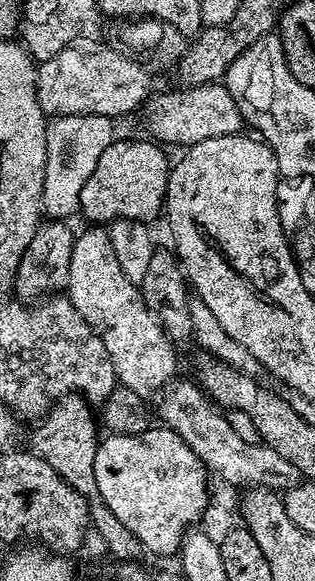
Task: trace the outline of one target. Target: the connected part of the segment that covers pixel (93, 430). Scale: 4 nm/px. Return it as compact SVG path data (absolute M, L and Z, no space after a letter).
M70 395L57 403L52 415L44 418L45 426L42 427L41 433L30 432L27 437L28 452L50 463L66 483L83 495L88 503L89 512L93 510L93 501L103 501L94 473L95 455L99 444L99 436L97 437L99 425L94 412L93 415L91 412L93 411L90 406L80 396Z

